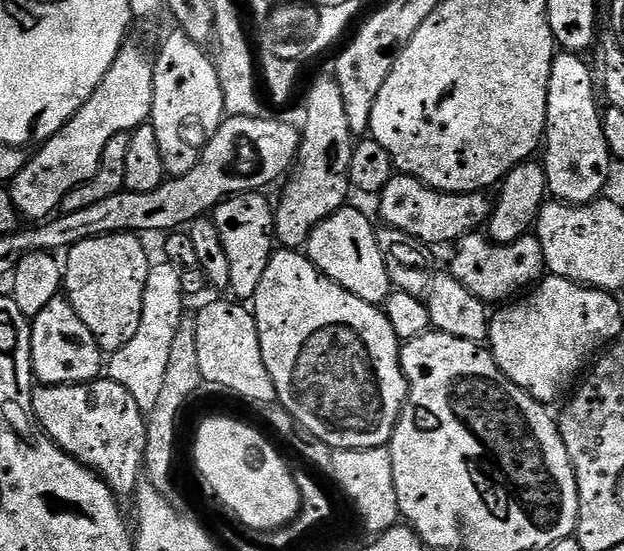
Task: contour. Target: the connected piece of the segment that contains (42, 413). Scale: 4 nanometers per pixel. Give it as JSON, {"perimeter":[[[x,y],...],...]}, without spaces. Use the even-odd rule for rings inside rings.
{"perimeter":[[[96,379],[80,385],[39,385],[33,392],[33,411],[47,436],[70,457],[76,457],[99,474],[120,498],[130,498],[139,488],[144,472],[148,418],[121,383]]]}

